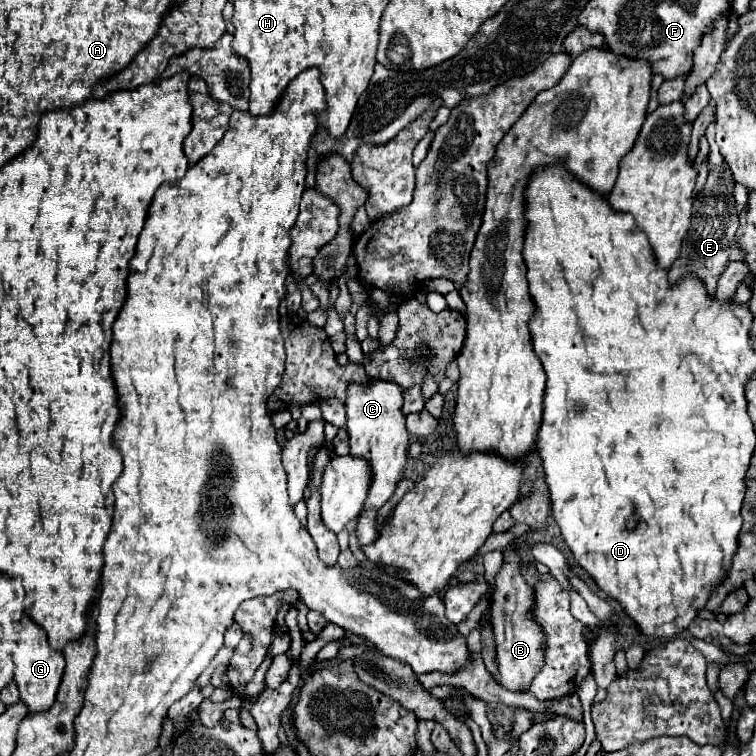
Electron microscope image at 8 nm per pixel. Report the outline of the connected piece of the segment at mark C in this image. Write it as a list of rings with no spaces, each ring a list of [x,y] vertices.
[[[371,380],[371,386],[349,386],[347,390],[347,434],[351,444],[351,454],[361,456],[369,470],[371,470],[371,488],[369,496],[363,504],[359,522],[357,522],[357,538],[359,548],[373,544],[379,538],[377,530],[377,512],[393,496],[397,484],[405,478],[407,472],[407,448],[409,448],[409,434],[405,428],[405,416],[401,414],[403,406],[403,390],[393,382]]]

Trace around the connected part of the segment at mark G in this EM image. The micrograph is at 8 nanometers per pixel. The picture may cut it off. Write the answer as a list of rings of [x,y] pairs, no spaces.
[[[27,616],[21,620],[21,630],[19,630],[13,660],[15,660],[15,668],[17,668],[15,682],[19,686],[23,704],[29,708],[31,714],[49,710],[55,702],[55,696],[57,696],[57,690],[61,684],[61,676],[65,670],[65,658],[63,658],[63,654],[49,648],[45,632],[35,622],[31,622]]]

